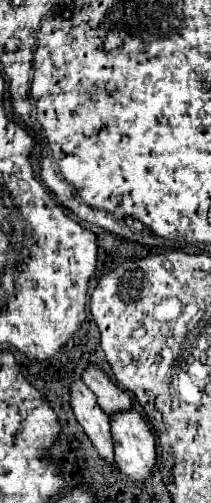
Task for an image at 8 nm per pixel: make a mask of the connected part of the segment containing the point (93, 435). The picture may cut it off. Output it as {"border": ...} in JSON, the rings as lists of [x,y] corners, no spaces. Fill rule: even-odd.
{"border":[[[82,378],[72,380],[70,384],[70,406],[76,414],[76,420],[92,440],[100,456],[114,464],[114,450],[110,440],[110,424],[106,412],[98,406],[94,392],[82,384]]]}

